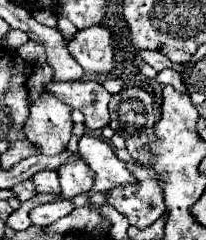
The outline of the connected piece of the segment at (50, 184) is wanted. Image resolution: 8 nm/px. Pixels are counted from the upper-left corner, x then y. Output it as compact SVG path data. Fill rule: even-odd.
M53 171L35 173L31 181L33 181L37 193L59 193L59 177Z

